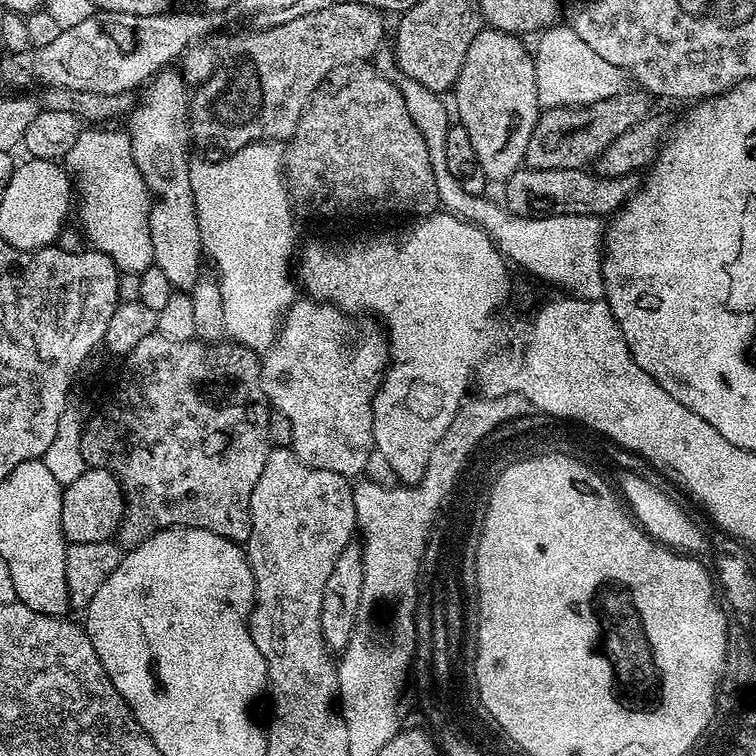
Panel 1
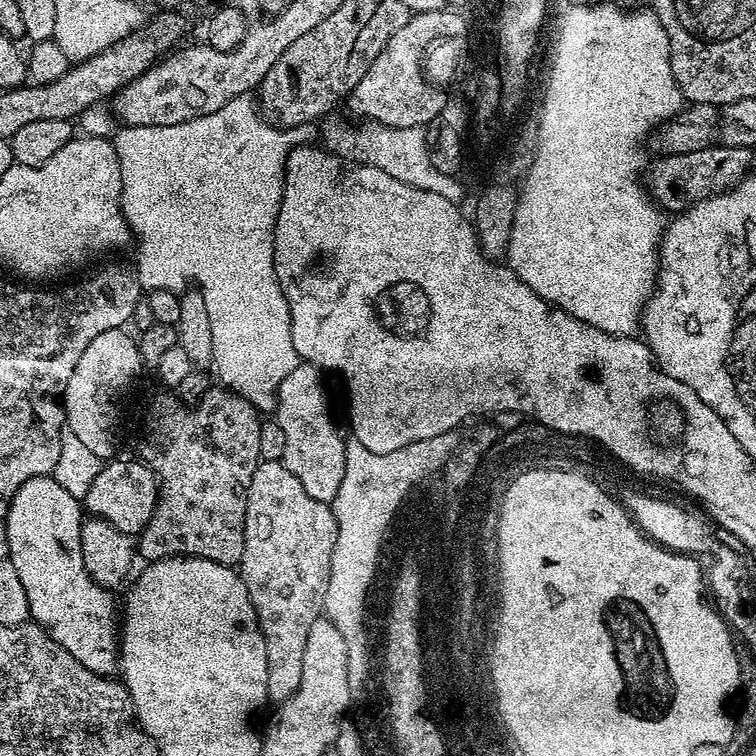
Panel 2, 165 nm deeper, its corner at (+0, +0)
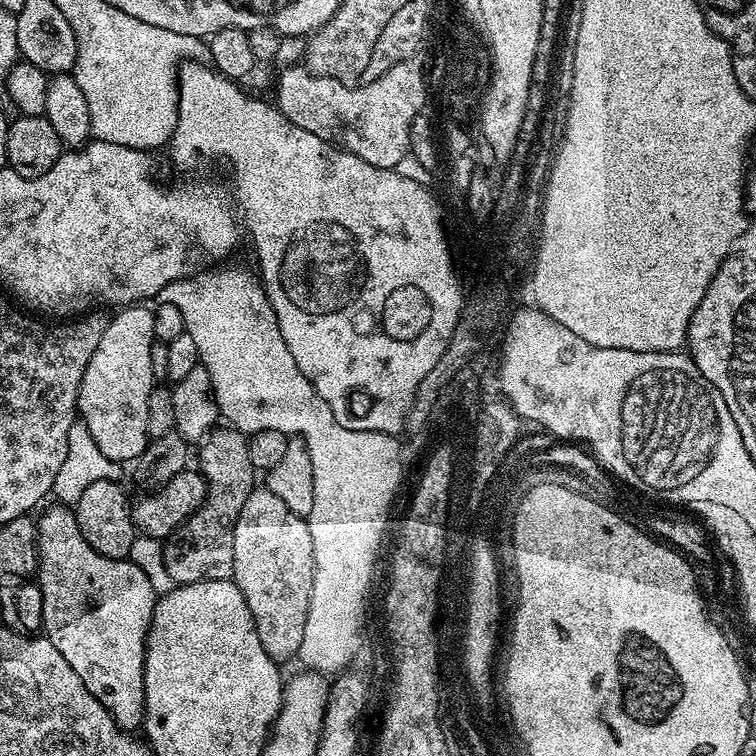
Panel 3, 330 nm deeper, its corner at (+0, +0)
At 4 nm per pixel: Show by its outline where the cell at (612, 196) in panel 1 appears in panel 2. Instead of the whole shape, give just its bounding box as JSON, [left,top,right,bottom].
[642,146,753,214]

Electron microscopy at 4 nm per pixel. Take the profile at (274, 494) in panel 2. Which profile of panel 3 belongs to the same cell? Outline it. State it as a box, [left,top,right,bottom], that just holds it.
[231,486,314,662]

